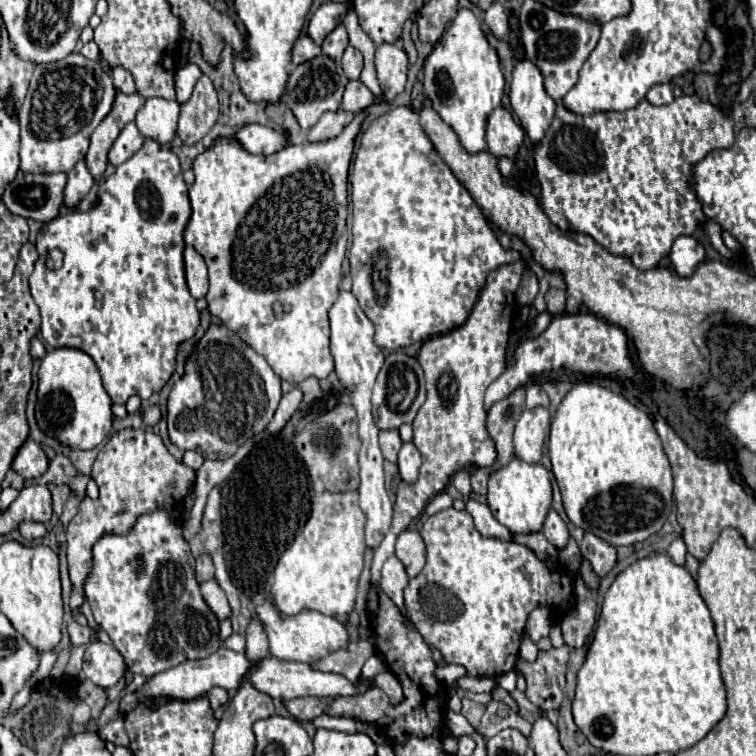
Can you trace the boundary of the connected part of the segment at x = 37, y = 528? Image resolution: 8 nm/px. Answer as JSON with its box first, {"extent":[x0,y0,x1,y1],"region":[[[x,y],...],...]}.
{"extent":[20,523,46,541],"region":[[[22,523],[20,533],[24,539],[34,541],[34,539],[40,539],[46,535],[46,527],[44,527],[44,523]]]}

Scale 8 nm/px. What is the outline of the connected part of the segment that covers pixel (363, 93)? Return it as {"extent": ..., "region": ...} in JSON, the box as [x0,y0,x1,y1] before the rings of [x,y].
{"extent":[342,81,374,113],"region":[[[348,81],[346,91],[344,91],[344,99],[342,99],[342,109],[350,111],[350,113],[360,113],[362,109],[370,107],[374,103],[374,95],[372,91],[362,83],[362,81]]]}

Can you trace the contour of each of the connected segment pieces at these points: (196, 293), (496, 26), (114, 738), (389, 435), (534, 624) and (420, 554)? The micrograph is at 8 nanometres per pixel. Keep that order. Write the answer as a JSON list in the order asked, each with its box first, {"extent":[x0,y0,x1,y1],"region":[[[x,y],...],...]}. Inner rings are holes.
[{"extent":[184,247,208,299],"region":[[[192,247],[184,249],[184,267],[186,267],[186,283],[188,291],[194,299],[200,299],[208,291],[208,273],[202,255],[198,255]]]},{"extent":[486,3,508,37],"region":[[[492,3],[490,9],[486,9],[486,23],[492,29],[496,37],[504,37],[508,31],[508,17],[504,13],[504,7],[500,3]]]},{"extent":[100,717,128,747],"region":[[[122,717],[106,723],[106,725],[100,729],[100,737],[102,737],[104,741],[114,743],[114,745],[124,745],[124,747],[128,747],[128,735],[126,735],[126,731],[124,731],[124,721],[122,721]]]},{"extent":[380,431,402,463],"region":[[[382,431],[380,433],[380,449],[382,449],[382,455],[386,461],[396,463],[400,447],[402,447],[402,441],[400,441],[398,431]]]},{"extent":[526,607,552,643],"region":[[[538,607],[530,613],[528,617],[528,623],[526,623],[526,635],[538,643],[542,637],[546,637],[550,633],[550,625],[552,625],[552,619],[550,619],[550,609],[546,607]]]},{"extent":[396,529,426,579],"region":[[[408,529],[408,531],[400,533],[400,537],[396,541],[396,557],[406,567],[406,573],[410,579],[414,579],[424,569],[426,549],[424,549],[424,541],[418,531]]]}]

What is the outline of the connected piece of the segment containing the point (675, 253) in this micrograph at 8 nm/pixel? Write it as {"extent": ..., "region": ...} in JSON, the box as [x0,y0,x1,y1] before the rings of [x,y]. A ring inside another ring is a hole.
{"extent":[670,235,706,277],"region":[[[690,235],[678,237],[670,249],[670,263],[682,277],[688,277],[694,271],[694,267],[704,259],[706,259],[704,245]]]}

